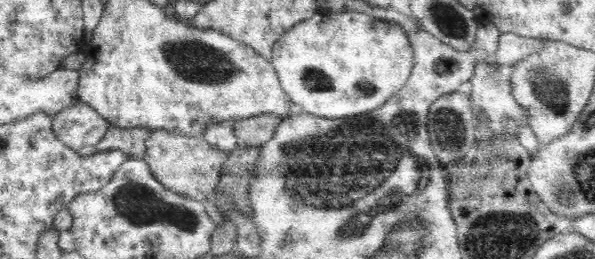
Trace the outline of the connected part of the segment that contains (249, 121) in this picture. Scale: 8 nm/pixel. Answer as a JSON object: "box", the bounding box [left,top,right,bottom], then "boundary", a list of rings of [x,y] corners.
{"box":[234,113,286,147],"boundary":[[[260,113],[254,117],[236,120],[234,133],[238,139],[238,146],[246,147],[262,146],[272,139],[276,127],[286,117],[278,117],[273,113]]]}

